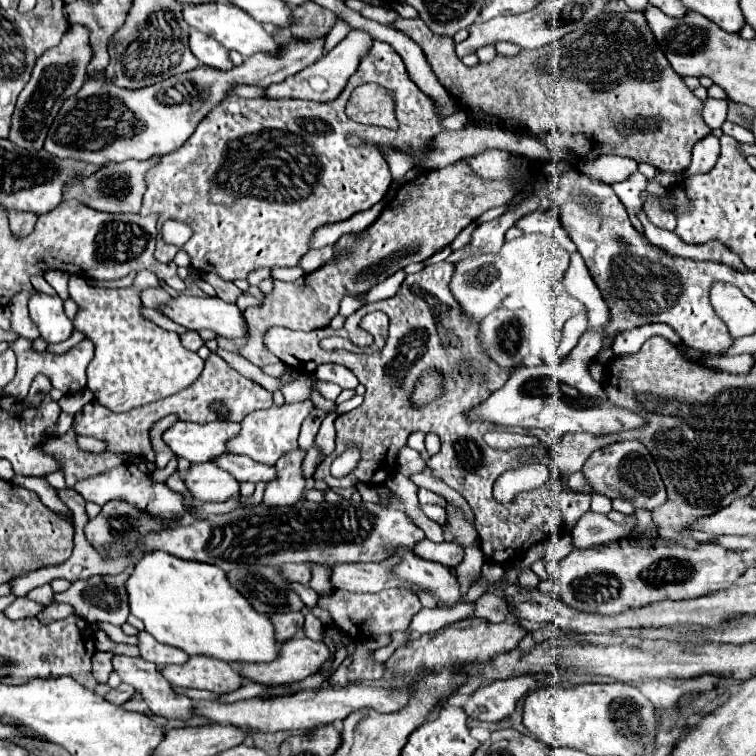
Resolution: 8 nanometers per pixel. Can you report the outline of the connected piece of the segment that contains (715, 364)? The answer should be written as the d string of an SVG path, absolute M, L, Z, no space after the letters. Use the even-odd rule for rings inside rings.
M737 354L737 356L701 356L701 362L709 368L727 372L727 374L747 374L753 368L751 354Z

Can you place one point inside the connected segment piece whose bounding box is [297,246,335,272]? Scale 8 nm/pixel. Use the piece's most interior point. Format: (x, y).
(313, 259)

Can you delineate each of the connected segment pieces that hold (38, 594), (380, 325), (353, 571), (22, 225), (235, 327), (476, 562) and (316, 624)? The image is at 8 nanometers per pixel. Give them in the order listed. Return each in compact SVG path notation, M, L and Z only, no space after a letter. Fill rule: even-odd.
M49 584L41 586L41 588L33 588L29 594L27 594L33 602L39 602L39 604L51 604L53 602L53 590Z
M371 312L371 314L363 316L361 328L365 328L375 338L373 346L369 348L373 354L383 348L385 338L387 338L387 326L389 326L389 320L387 320L387 314L383 314L383 312Z
M371 562L353 564L333 564L329 568L329 582L337 590L347 592L379 592L383 588L393 588L393 582L385 578L385 566Z
M9 214L9 224L15 238L25 238L33 232L37 216L33 214Z
M177 296L161 312L189 330L213 330L217 336L237 340L245 338L245 320L235 304L213 296Z
M471 546L471 548L465 552L461 564L455 568L457 580L461 582L461 590L469 590L469 586L473 584L473 578L479 576L481 566L483 566L481 550L479 550L479 546Z
M311 612L305 616L305 636L323 642L323 624Z

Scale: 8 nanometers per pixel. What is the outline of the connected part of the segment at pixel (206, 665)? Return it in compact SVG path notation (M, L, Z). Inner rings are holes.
M191 656L183 666L169 664L161 674L173 684L183 688L203 688L217 694L233 692L241 686L243 678L229 662L211 656Z

